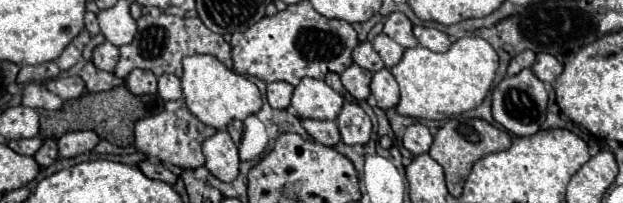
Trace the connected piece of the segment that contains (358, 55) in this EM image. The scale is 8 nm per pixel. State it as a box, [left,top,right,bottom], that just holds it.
[352,42,384,74]

